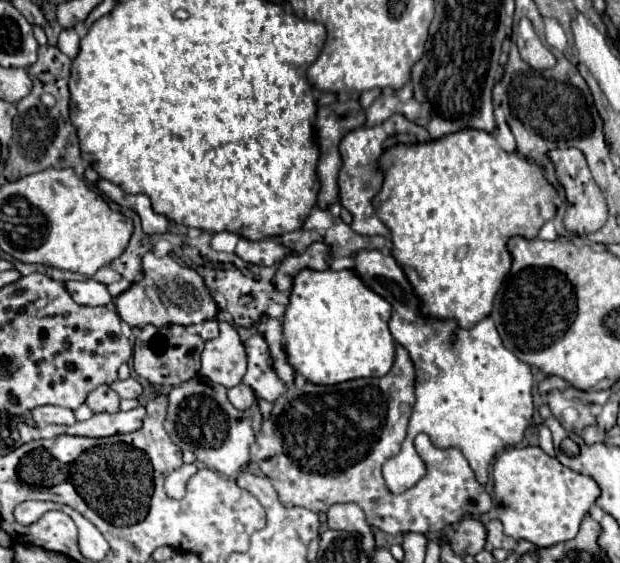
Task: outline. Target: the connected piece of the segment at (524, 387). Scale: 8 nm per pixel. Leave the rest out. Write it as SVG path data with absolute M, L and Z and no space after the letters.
M363 250L355 256L357 266L355 266L355 274L361 276L365 280L365 284L375 290L377 294L381 294L391 306L393 306L393 314L389 320L389 330L395 338L397 344L401 344L409 356L411 362L415 364L415 406L413 406L413 414L409 418L409 428L407 428L407 438L401 444L401 452L393 458L389 458L383 464L383 478L385 484L389 488L389 492L393 494L401 494L409 488L413 488L427 472L425 462L421 460L421 456L415 452L415 436L425 432L431 442L437 448L457 448L463 452L463 456L467 458L469 466L475 472L475 478L479 484L487 484L489 480L489 466L495 458L495 454L507 446L513 446L517 442L521 442L525 428L529 428L535 406L533 406L533 374L531 374L531 366L521 362L517 356L513 356L513 352L509 352L503 344L501 338L495 330L495 324L491 320L491 316L479 320L473 330L465 330L459 328L455 320L439 320L439 318L431 318L431 316L423 316L421 314L421 300L419 296L413 292L411 282L407 280L407 276L403 274L401 266L395 262L393 256L383 256L379 250Z

